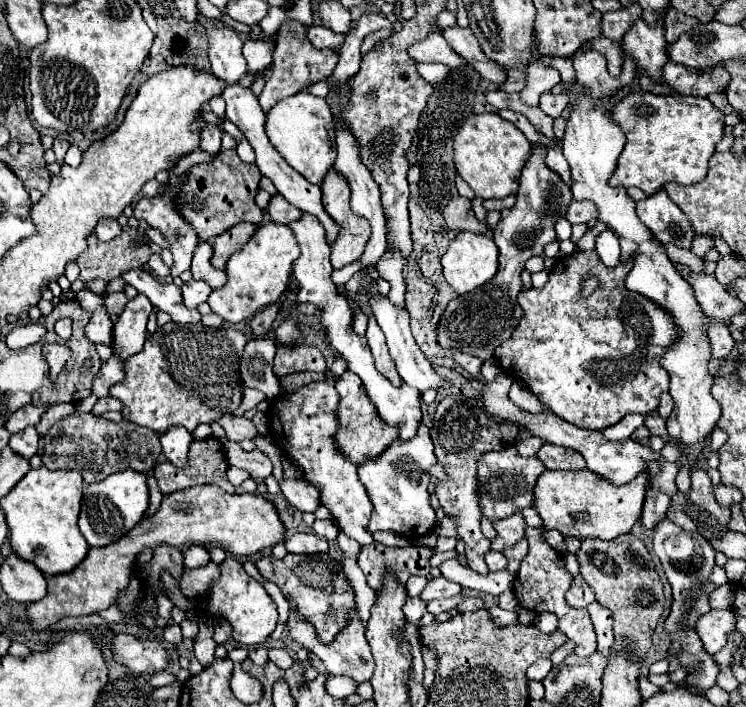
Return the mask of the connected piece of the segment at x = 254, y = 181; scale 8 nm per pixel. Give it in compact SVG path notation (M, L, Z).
M223 150L221 154L217 154L213 162L195 164L189 170L189 180L185 182L185 188L179 192L177 208L181 208L181 214L199 232L199 240L219 236L239 222L261 224L263 210L255 204L259 180L261 172L255 164L241 162L235 150Z

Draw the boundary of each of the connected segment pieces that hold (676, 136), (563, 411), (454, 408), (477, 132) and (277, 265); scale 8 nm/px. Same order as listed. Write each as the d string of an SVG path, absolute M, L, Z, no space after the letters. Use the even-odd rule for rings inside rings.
M635 92L623 98L611 112L611 118L621 126L627 144L617 160L617 168L609 178L613 186L637 186L647 196L661 190L667 182L697 184L707 174L707 162L723 138L725 114L707 98L699 96L655 96Z
M595 250L557 258L549 282L543 288L519 292L517 302L523 316L511 338L495 348L495 358L503 372L509 372L509 376L527 384L553 414L579 428L603 430L617 424L627 414L649 414L657 410L659 394L669 388L669 374L661 368L659 360L669 346L679 340L679 328L665 308L647 300L643 294L625 288L625 276L629 270L631 262L623 260L619 266L607 268ZM587 274L595 274L601 280L601 286L589 298L581 298L579 284Z
M449 394L443 396L437 402L435 414L433 414L433 428L431 428L431 440L435 444L435 456L437 462L443 464L449 478L445 482L437 484L437 498L441 508L459 518L457 532L465 540L465 558L467 564L479 572L487 574L489 568L485 564L485 554L489 552L489 540L483 536L479 528L479 500L477 500L477 462L483 454L491 450L501 450L507 446L513 446L519 436L519 426L513 422L499 422L493 420L483 412L483 408L477 404L475 398L463 396L463 394Z
M475 114L465 120L455 136L455 168L459 176L471 186L471 190L487 198L505 198L515 194L519 188L519 176L525 160L531 152L531 142L525 134L511 122L503 120L499 114Z
M277 222L259 226L255 236L243 246L243 250L229 258L229 264L225 266L229 280L223 288L209 294L207 304L217 316L223 318L223 322L239 324L243 320L249 320L261 308L277 302L279 296L287 290L289 278L293 274L293 262L297 258L299 246L289 226Z

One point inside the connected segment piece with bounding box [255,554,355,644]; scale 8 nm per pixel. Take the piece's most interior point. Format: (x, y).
(325, 598)

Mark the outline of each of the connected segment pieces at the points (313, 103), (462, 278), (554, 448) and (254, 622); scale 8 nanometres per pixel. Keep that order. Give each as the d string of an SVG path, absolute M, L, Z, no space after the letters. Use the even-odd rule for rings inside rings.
M305 90L295 96L289 96L269 110L265 128L271 144L291 168L295 168L311 184L323 182L325 174L335 162L335 148L333 148L335 124L333 124L333 112L325 98L313 96L311 92Z
M461 232L455 236L455 240L449 244L447 252L441 258L443 264L443 276L451 284L451 288L457 294L467 294L485 282L489 282L499 268L499 252L491 236L487 234L473 234L473 232Z
M549 442L541 446L541 450L537 452L537 458L549 470L583 470L585 468L585 458L579 456L579 452L565 446L549 444Z
M227 556L221 562L221 578L211 586L207 596L199 600L199 610L203 610L203 614L211 618L219 616L225 618L233 626L233 638L247 648L263 644L277 624L277 604L265 592L265 588L255 578L251 578L245 572L243 564L233 556Z

